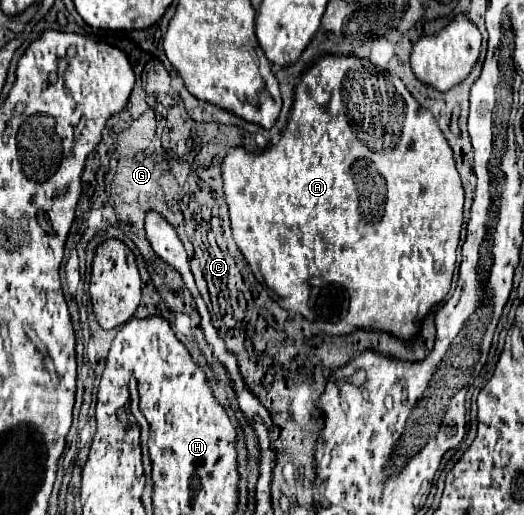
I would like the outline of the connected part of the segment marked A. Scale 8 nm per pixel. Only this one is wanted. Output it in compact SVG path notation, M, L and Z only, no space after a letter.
M324 56L310 70L306 70L296 86L294 106L286 130L280 142L268 146L264 152L248 152L244 148L230 148L222 162L224 194L230 208L230 222L234 240L244 254L248 266L252 268L258 282L266 284L278 298L278 304L304 316L308 322L318 324L324 334L344 336L358 328L388 332L402 342L412 342L422 330L426 314L444 300L450 290L456 246L460 240L462 226L462 204L464 192L462 182L454 164L452 148L448 146L444 134L440 132L434 116L420 108L408 88L398 80L398 76L380 70L370 60L360 60L356 56Z

